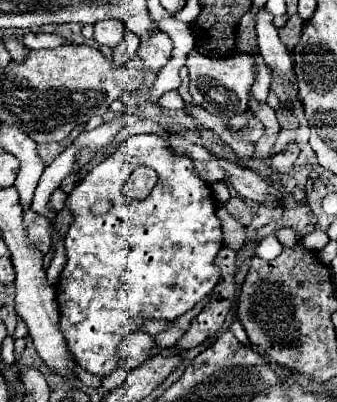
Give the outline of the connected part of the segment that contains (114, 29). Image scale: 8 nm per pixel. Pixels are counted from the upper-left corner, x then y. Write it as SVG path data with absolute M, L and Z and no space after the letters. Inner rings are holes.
M108 19L108 21L100 21L94 25L94 39L100 45L108 45L112 49L120 43L124 33L126 33L124 23L120 23L118 19Z

